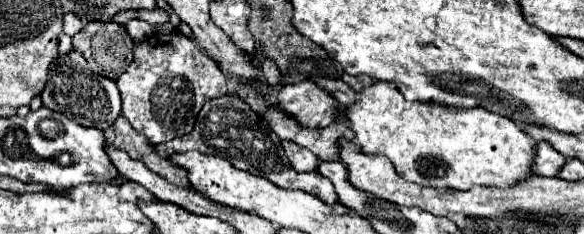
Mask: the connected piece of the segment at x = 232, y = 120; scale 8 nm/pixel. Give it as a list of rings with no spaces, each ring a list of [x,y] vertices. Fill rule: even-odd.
[[[222,96],[222,98],[214,98],[214,100],[206,102],[206,104],[202,106],[202,110],[200,110],[200,114],[198,114],[198,120],[196,120],[196,126],[194,126],[194,130],[192,130],[190,134],[184,134],[184,136],[174,138],[174,140],[170,140],[170,142],[166,142],[166,144],[160,144],[160,146],[156,146],[154,150],[156,150],[162,158],[170,158],[170,156],[176,154],[176,152],[188,152],[188,150],[198,150],[198,152],[204,152],[204,154],[214,154],[214,156],[232,160],[230,164],[232,164],[234,168],[246,170],[246,172],[250,172],[250,174],[254,174],[254,176],[262,176],[262,178],[270,180],[272,184],[280,186],[280,188],[284,188],[284,190],[302,190],[302,192],[308,192],[308,194],[320,198],[322,202],[328,202],[330,206],[336,204],[336,200],[338,200],[338,196],[336,196],[336,192],[334,192],[334,186],[332,186],[322,174],[318,174],[318,172],[298,174],[298,172],[290,166],[290,162],[288,162],[288,158],[286,158],[286,154],[284,154],[284,150],[282,150],[282,146],[280,146],[280,140],[278,140],[278,136],[274,134],[274,130],[270,130],[270,126],[268,126],[246,102],[242,102],[238,96]]]

